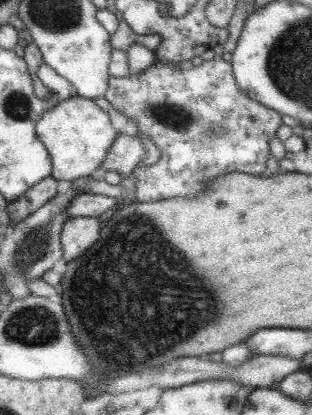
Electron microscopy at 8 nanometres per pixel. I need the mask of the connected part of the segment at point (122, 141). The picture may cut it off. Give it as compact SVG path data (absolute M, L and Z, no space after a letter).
M118 132L113 143L109 145L103 162L88 178L99 180L107 170L117 172L121 178L127 177L145 159L145 153L144 145L137 135L128 136Z

